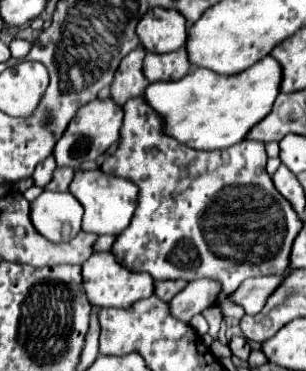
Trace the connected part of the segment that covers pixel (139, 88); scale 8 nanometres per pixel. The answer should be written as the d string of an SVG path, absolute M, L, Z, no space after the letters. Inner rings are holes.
M136 47L134 51L128 53L126 59L122 59L114 81L110 85L110 97L116 101L118 107L124 107L128 99L140 97L148 85L148 81L142 75L142 61L144 61L146 51L142 47Z

